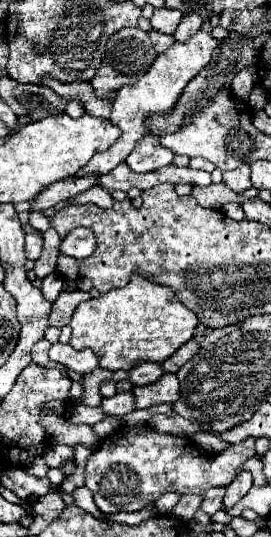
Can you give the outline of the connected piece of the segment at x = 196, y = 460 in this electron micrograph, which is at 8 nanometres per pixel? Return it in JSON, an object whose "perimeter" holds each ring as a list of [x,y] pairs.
{"perimeter":[[[149,425],[121,427],[111,437],[103,439],[85,465],[85,485],[93,491],[95,505],[103,513],[139,511],[157,501],[165,493],[203,495],[213,487],[227,487],[239,473],[247,459],[255,457],[255,437],[247,437],[225,451],[207,455],[201,453],[189,437],[171,433],[157,433]]]}

